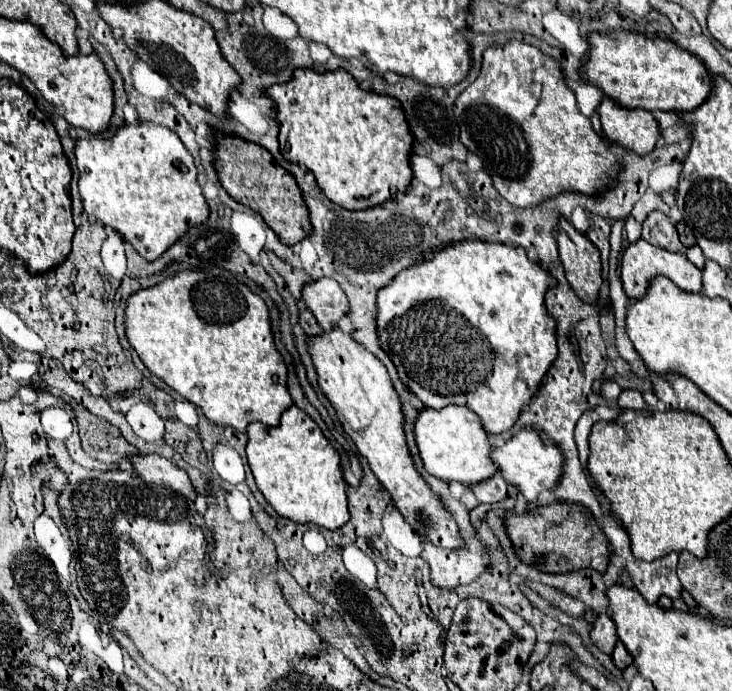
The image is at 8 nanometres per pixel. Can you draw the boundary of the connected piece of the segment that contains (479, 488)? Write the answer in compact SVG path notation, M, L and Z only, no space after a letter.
M496 473L492 479L472 487L472 491L474 491L474 495L478 497L480 503L488 503L488 505L504 501L508 497L508 485L506 485L506 481L502 479L500 473Z

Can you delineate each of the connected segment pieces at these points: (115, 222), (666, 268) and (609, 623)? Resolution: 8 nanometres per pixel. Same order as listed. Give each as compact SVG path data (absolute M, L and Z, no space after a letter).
M124 125L112 139L80 139L76 143L76 161L80 171L80 197L88 215L94 215L106 227L118 231L146 261L156 261L168 245L174 245L174 241L186 233L186 229L200 225L210 215L210 207L198 185L194 157L184 147L180 137L164 125Z
M642 239L628 245L628 251L624 251L622 255L622 285L624 285L624 293L628 295L628 299L638 301L638 297L644 297L646 289L650 287L650 281L658 275L668 277L670 281L674 281L674 285L678 285L686 293L702 293L702 271L694 263L690 263L684 253L666 251Z
M608 613L598 615L598 619L594 621L594 629L592 629L590 637L592 637L592 641L596 641L598 649L602 649L604 653L612 653L612 649L618 641L618 633L616 633L616 625Z

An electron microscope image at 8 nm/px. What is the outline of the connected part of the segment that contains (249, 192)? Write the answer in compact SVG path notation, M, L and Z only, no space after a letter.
M218 135L216 169L218 169L218 179L228 191L228 195L238 203L260 213L266 225L280 237L284 245L292 247L310 235L310 217L302 197L302 189L294 181L292 173L282 169L266 149L238 137Z

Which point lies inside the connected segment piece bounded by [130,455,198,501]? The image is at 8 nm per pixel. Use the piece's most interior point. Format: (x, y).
(153, 468)

